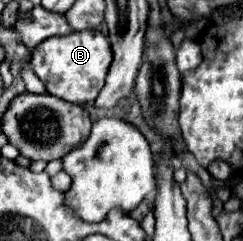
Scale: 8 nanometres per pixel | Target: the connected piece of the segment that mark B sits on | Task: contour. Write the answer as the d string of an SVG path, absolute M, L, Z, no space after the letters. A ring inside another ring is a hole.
M82 30L68 36L54 36L38 44L32 52L30 66L44 82L46 92L72 104L94 102L104 86L108 66L112 62L112 50L108 38L100 30Z

